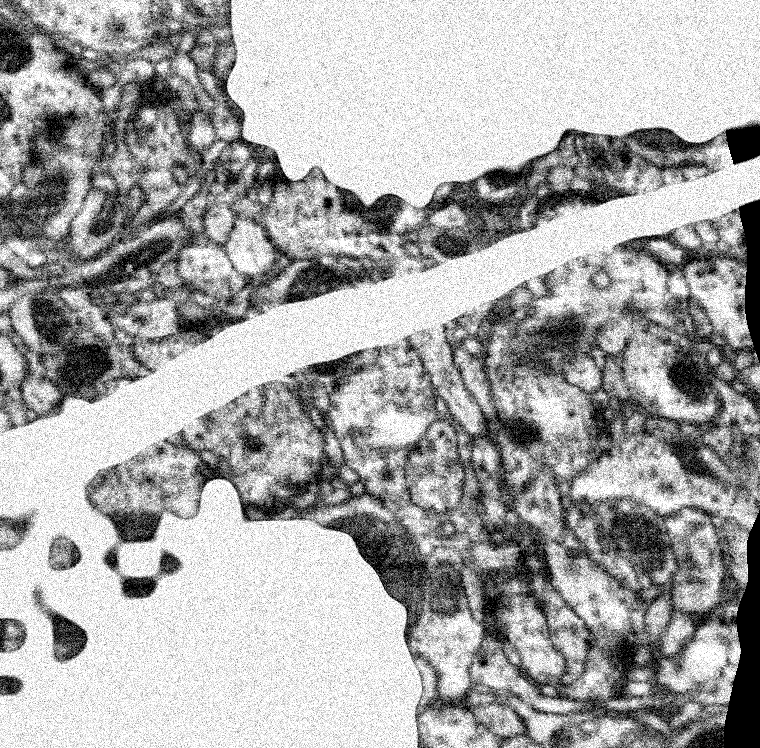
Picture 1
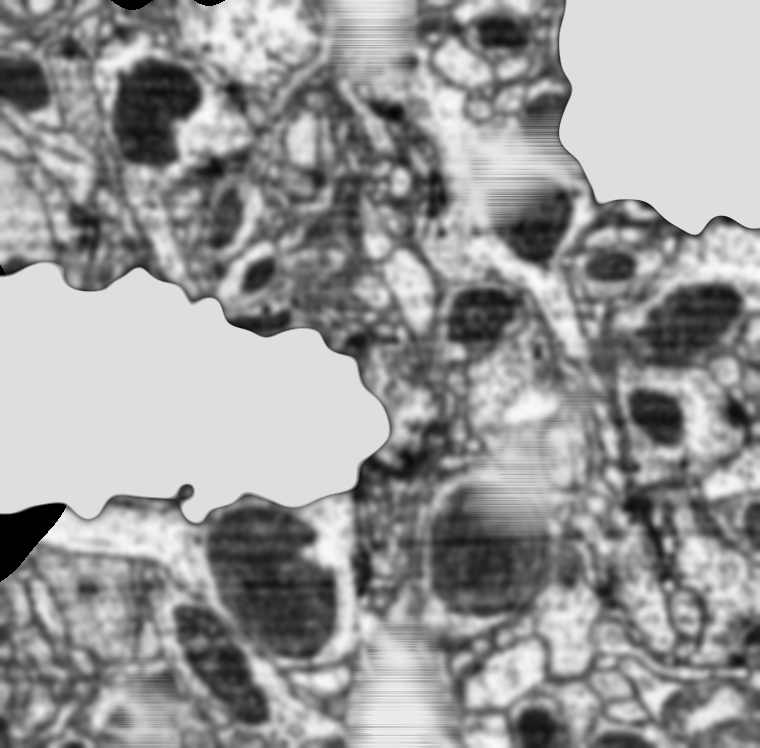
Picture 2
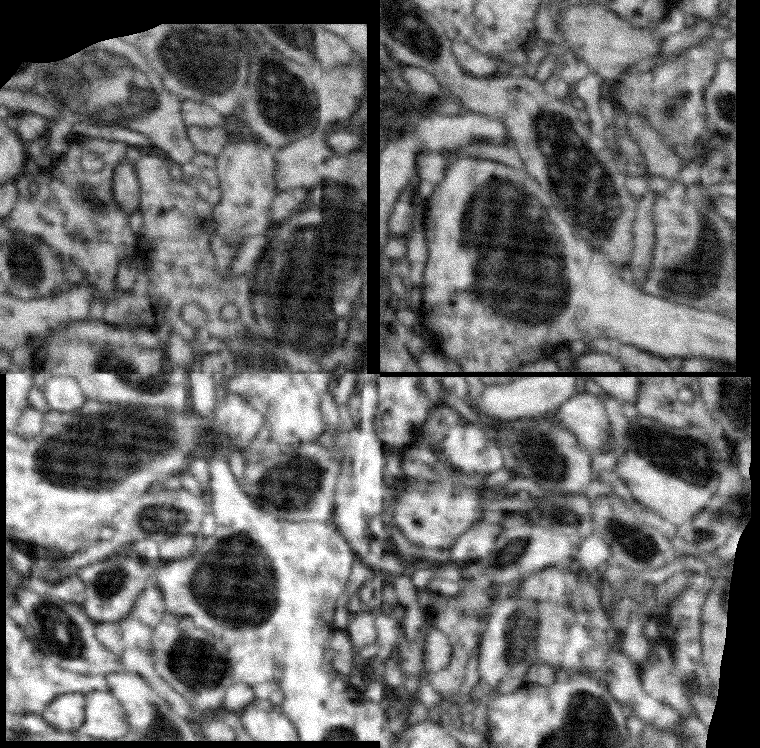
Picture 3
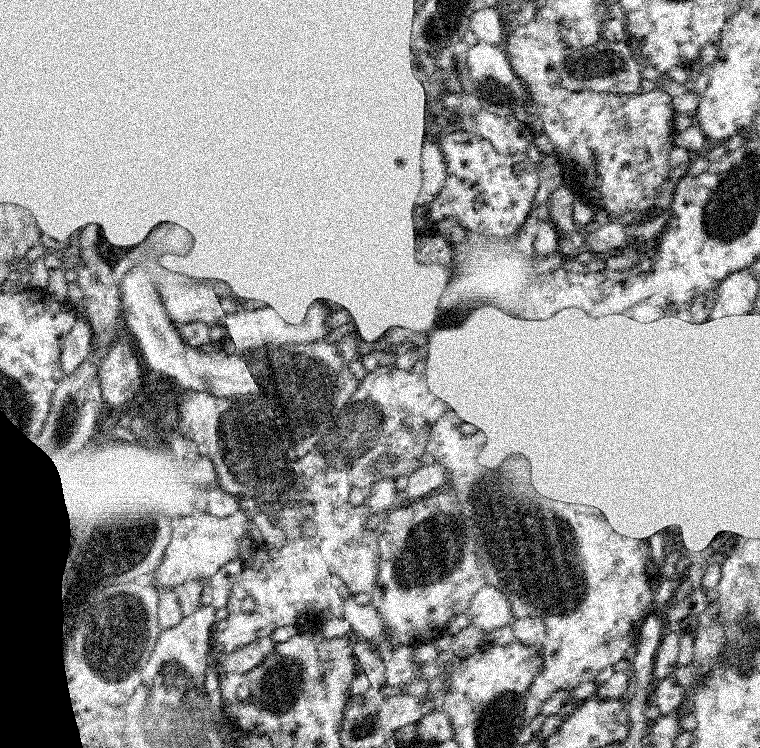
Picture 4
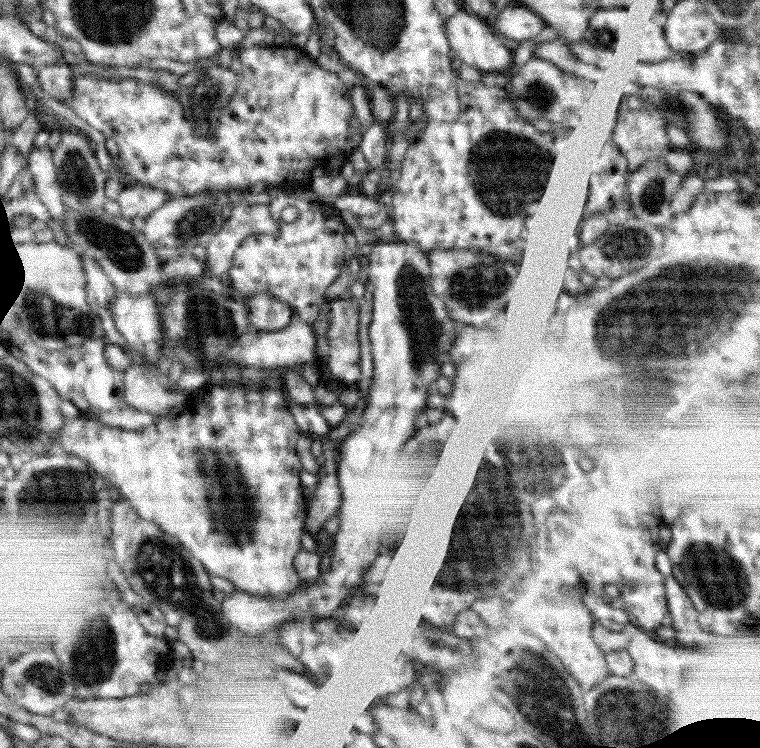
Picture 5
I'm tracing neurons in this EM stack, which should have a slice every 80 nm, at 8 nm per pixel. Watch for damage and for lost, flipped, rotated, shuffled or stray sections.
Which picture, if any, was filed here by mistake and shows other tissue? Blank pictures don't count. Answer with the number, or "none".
none

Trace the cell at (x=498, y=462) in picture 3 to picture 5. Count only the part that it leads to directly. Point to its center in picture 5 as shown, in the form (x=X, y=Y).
(x=267, y=314)

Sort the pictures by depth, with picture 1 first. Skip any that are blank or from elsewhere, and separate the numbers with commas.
1, 2, 3, 4, 5

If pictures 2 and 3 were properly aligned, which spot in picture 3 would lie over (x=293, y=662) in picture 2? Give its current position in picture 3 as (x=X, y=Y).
(x=506, y=172)

